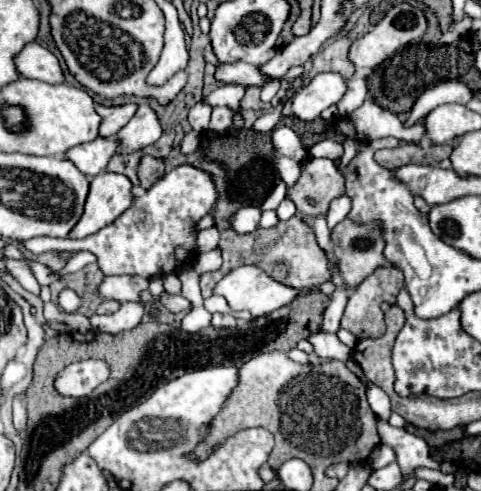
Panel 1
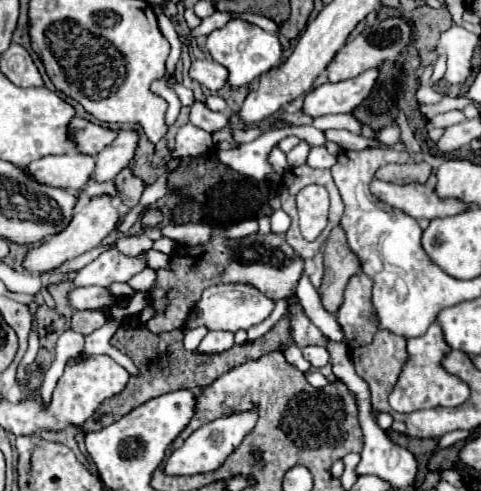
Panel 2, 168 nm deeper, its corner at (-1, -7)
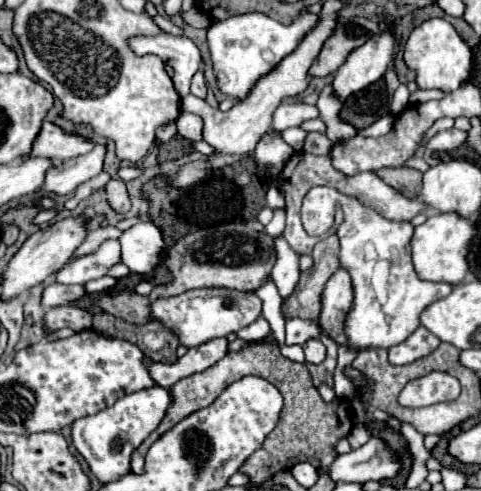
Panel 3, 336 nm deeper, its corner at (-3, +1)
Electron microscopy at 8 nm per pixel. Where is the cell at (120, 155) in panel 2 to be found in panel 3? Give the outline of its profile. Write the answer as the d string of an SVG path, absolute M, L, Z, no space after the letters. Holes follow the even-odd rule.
M95 144L95 148L89 154L57 164L55 168L51 168L51 172L47 172L47 184L43 186L41 192L51 192L53 196L75 192L79 184L103 172L105 152L107 152L105 144Z

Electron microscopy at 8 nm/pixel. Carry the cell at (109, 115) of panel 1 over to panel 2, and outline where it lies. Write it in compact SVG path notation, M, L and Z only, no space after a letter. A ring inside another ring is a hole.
M73 118L69 122L69 140L73 140L75 150L79 154L95 156L105 146L109 146L115 140L115 136L117 136L117 132L113 132L113 130L109 130L105 126L87 122L83 118Z

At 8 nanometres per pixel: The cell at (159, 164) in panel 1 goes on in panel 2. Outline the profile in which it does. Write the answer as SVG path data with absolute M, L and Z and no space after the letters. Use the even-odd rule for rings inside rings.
M123 168L123 170L115 176L115 186L117 186L117 190L119 190L119 198L123 200L123 204L125 204L127 208L137 206L141 194L143 194L143 190L145 190L143 180L131 176L131 172L129 172L127 168Z

